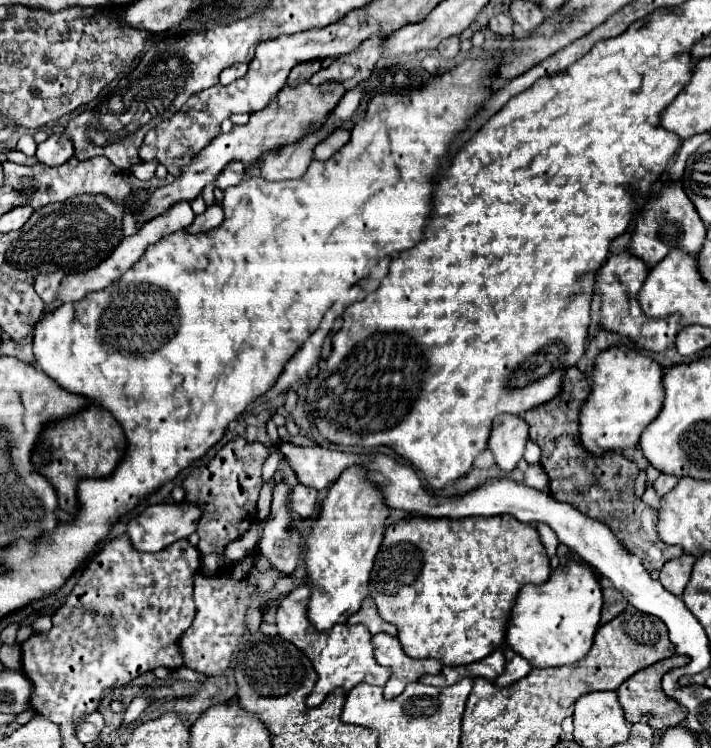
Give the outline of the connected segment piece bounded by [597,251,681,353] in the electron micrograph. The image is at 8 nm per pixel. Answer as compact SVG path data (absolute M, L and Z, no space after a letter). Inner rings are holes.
M627 251L607 257L607 261L597 273L597 293L601 295L601 327L605 327L607 331L617 331L621 335L631 337L641 349L659 353L675 343L675 335L681 329L681 325L679 325L679 315L655 319L641 311L637 295L643 287L647 273L649 273L649 267L639 257Z

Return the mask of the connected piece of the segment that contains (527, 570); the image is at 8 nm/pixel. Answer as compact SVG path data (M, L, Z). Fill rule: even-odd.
M511 515L431 519L407 517L387 527L375 567L371 571L369 593L383 619L397 625L399 641L407 655L437 657L445 665L469 665L499 649L505 641L507 619L517 593L527 583L543 583L551 575L549 555L533 525Z

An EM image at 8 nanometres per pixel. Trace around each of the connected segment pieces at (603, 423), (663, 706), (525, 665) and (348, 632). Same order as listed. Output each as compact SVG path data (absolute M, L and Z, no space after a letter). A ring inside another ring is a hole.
M623 343L605 349L595 359L591 395L587 397L579 417L583 445L591 453L637 447L643 429L659 415L663 399L663 367L655 359Z
M673 655L665 661L657 661L655 665L649 665L645 669L641 669L639 673L631 675L619 689L617 689L617 695L619 695L619 701L621 701L621 707L625 711L625 719L629 723L637 723L641 719L641 715L647 715L651 713L653 717L649 717L649 725L653 729L669 729L669 727L675 727L675 725L681 725L681 721L685 719L687 715L687 709L683 709L683 705L679 705L677 701L673 701L671 697L665 695L665 691L661 689L661 677L673 669L673 667L683 667L689 663L689 657L687 655Z
M503 645L503 647L501 647L501 651L505 653L507 665L505 665L503 675L495 681L497 685L507 687L507 685L511 685L511 683L515 683L515 681L519 681L519 679L523 679L523 677L527 677L527 675L529 675L531 665L529 665L529 661L527 661L527 659L523 659L519 653L515 653L515 651L513 651L511 647L507 647L507 645Z
M307 585L297 587L289 595L285 595L277 607L277 629L279 635L287 641L291 641L295 647L299 647L307 657L311 659L319 679L313 687L313 691L307 697L307 707L317 707L325 701L325 697L341 687L345 691L353 689L357 683L365 681L371 685L385 685L391 677L391 669L383 667L375 661L375 647L371 643L371 633L365 625L349 625L349 623L337 623L329 631L317 631L309 619L307 619L307 603L311 599L311 591Z

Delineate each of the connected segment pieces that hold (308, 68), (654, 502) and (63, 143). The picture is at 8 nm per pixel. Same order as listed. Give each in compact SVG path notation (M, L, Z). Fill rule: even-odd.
M303 61L299 65L295 65L289 73L289 81L287 85L295 85L299 81L307 81L315 71L321 69L321 61Z
M647 485L647 487L645 487L645 493L643 493L641 500L647 505L651 505L653 509L657 509L657 511L659 511L659 507L661 507L661 497L659 497L657 491L653 489L653 485Z
M49 135L43 143L37 145L37 159L45 165L63 165L75 155L73 143L65 135Z

